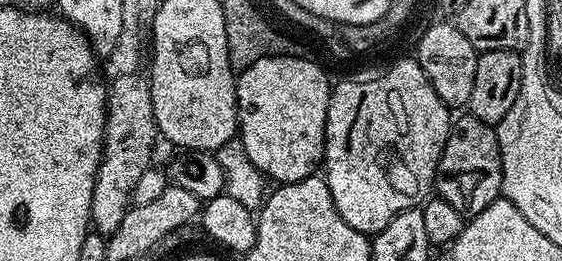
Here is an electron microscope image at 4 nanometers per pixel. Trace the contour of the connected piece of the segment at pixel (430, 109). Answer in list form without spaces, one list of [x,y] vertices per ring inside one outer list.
[[[408,63],[393,67],[390,76],[370,85],[332,88],[327,108],[325,180],[341,219],[349,227],[368,235],[380,233],[398,213],[428,200],[439,172],[441,151],[451,134],[453,113],[436,100],[427,82],[429,79]]]

